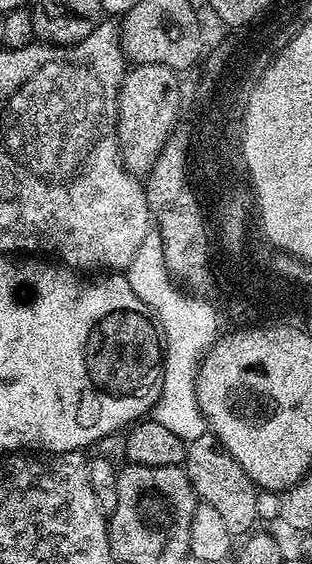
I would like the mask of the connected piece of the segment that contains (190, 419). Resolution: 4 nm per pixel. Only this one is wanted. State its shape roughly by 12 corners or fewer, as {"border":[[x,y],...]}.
{"border":[[148,234],[125,275],[165,337],[153,419],[185,442],[208,426],[199,361],[221,320],[187,304]]}

